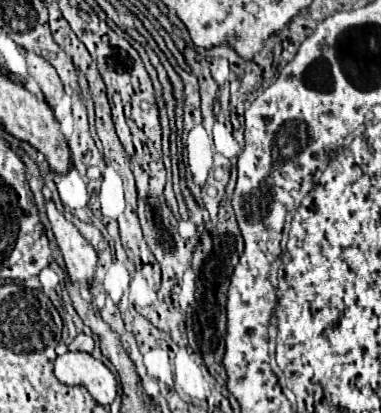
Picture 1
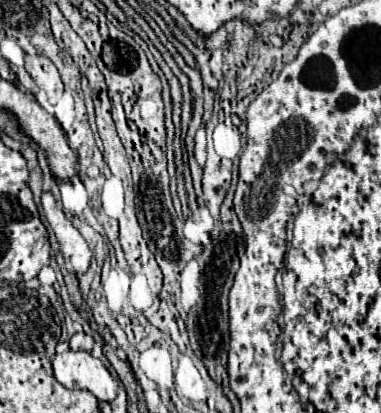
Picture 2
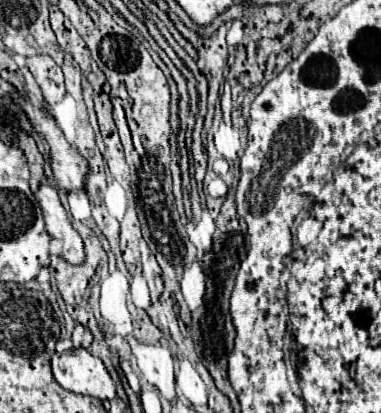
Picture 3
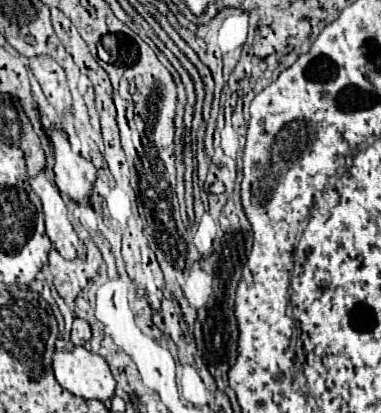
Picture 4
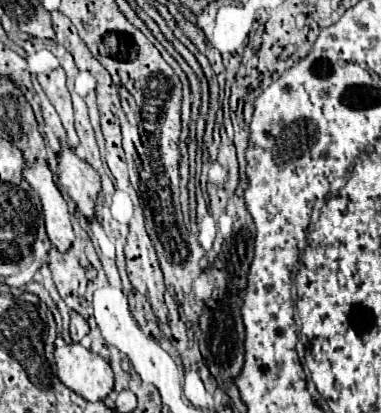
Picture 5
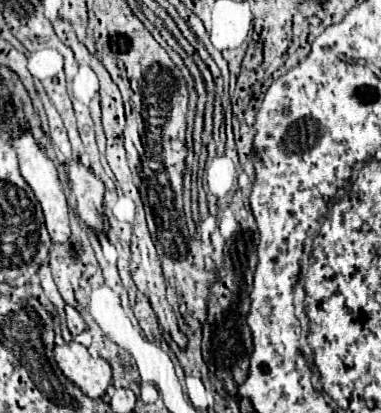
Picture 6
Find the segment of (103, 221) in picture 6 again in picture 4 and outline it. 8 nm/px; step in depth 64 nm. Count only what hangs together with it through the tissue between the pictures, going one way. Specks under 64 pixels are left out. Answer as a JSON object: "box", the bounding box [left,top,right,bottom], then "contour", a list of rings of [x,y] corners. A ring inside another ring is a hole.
{"box":[52,130,96,204],"contour":[[[52,130],[52,146],[54,146],[54,174],[56,174],[56,186],[60,192],[68,194],[78,204],[86,204],[92,186],[96,180],[96,168],[90,168],[90,182],[86,182],[86,170],[84,170],[84,158],[70,150],[70,142],[62,130]]]}

